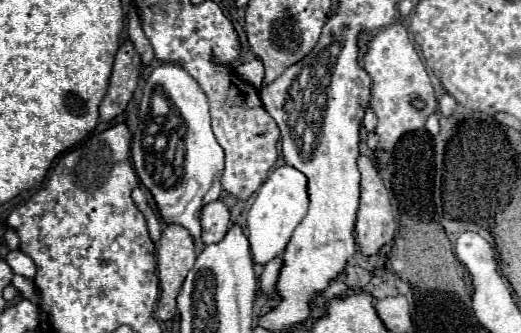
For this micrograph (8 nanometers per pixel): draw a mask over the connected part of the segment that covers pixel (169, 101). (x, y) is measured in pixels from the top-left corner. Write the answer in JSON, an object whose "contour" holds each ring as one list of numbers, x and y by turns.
{"contour":[[163,62,153,68,143,88,143,98,139,104,139,126,133,134,131,156,135,164,135,172,141,184,153,194,157,208,161,210,161,218,167,224,181,224,185,226,195,240,201,236,199,214,201,208,221,194,221,172,223,172,223,148,217,144,213,130,211,130,211,116,209,116,209,102,197,80,181,68,181,64]]}

